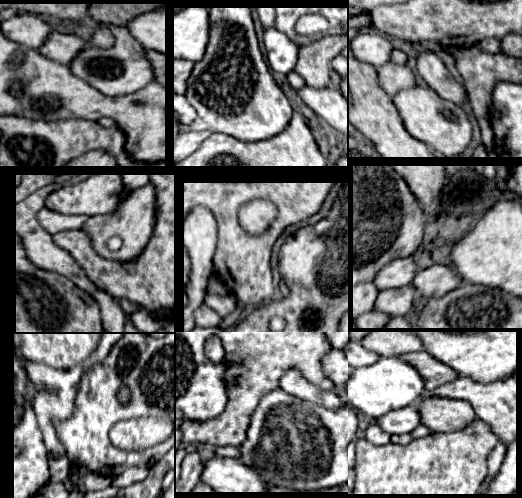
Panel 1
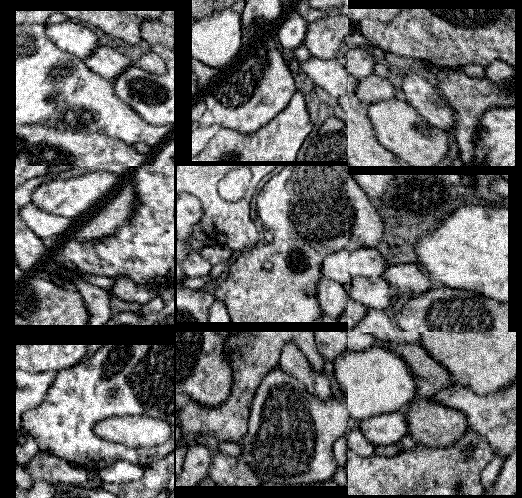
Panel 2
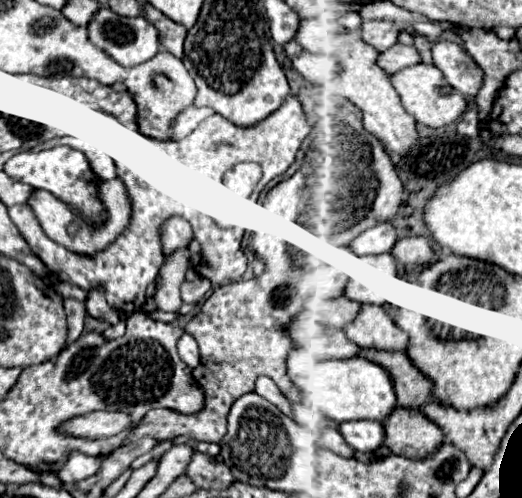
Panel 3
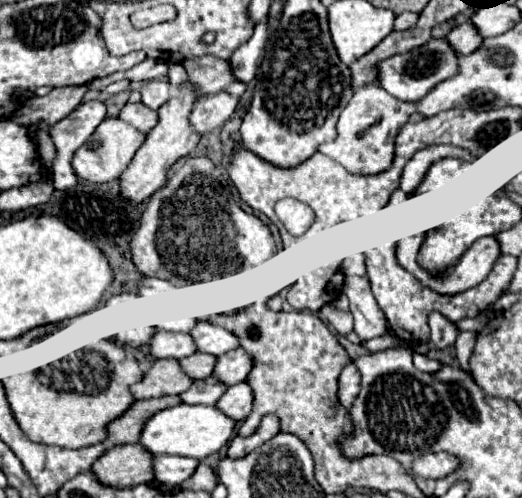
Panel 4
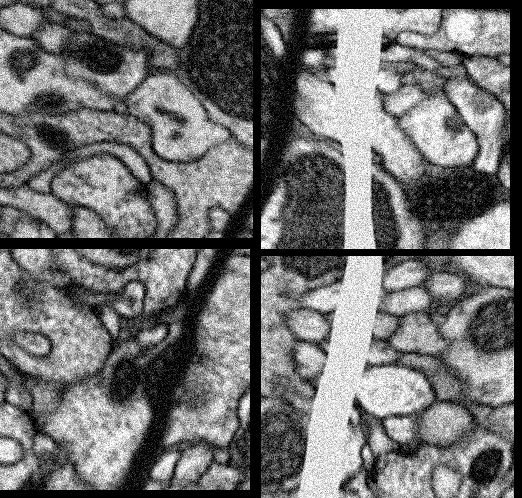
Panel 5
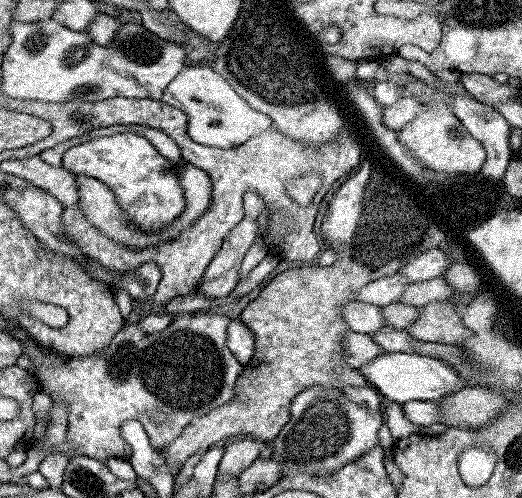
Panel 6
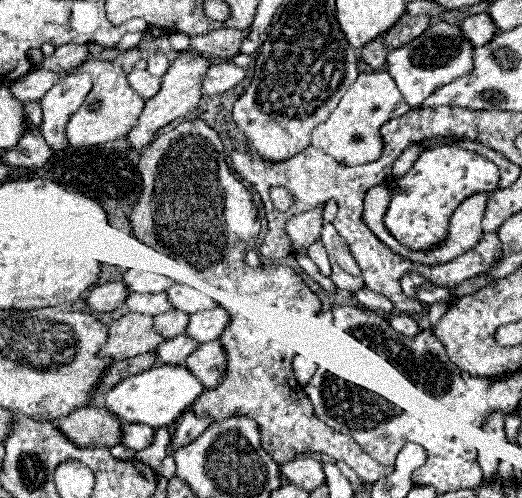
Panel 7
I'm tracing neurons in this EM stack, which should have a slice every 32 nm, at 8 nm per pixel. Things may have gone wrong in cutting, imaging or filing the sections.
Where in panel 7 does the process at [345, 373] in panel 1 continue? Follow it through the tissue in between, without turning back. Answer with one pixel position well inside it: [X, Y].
[208, 361]

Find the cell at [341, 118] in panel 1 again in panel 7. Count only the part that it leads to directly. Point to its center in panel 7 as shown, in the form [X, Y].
[223, 77]

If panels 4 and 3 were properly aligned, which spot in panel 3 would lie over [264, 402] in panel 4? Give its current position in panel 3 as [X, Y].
[271, 368]

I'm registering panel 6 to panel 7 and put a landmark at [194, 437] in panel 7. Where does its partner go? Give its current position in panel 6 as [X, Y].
[360, 407]

